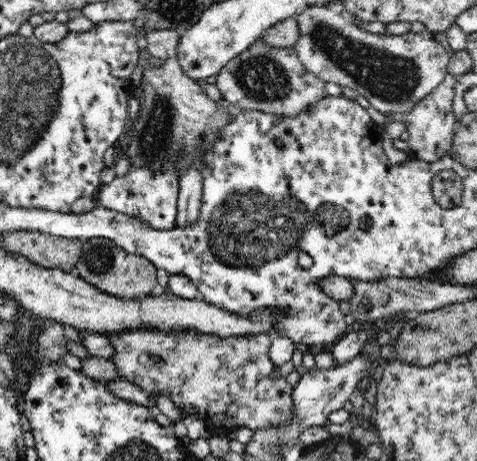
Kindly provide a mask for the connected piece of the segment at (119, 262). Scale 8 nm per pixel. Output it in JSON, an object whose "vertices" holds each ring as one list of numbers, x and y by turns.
{"vertices":[[88,238,82,241,82,249,75,264,79,276,102,292,115,297,138,298,158,290,156,283,157,268,146,258,124,251,106,238]]}

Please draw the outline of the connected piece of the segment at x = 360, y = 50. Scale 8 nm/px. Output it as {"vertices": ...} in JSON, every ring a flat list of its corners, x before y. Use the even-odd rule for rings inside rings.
{"vertices":[[322,5,308,7,297,19,300,38,294,48,306,70,325,83,352,88,378,112,394,118,408,114,442,82,454,51,446,31,369,32,356,27,349,16]]}

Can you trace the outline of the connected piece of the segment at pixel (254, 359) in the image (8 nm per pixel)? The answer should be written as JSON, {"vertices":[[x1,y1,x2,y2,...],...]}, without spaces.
{"vertices":[[126,331,110,334,114,346,112,361,123,380,134,383,157,398,158,392,170,396,178,408,190,409,203,420,207,437,227,436,232,430,247,426,254,430,266,425,287,423,291,407,292,387,284,378,270,379,276,369,269,359,272,337,266,334,240,338,218,338,197,332]]}

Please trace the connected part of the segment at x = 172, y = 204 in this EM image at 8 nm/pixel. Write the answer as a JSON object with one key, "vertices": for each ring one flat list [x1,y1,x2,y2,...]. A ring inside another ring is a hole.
{"vertices":[[168,162,162,170,134,168,128,174,117,177,109,186,100,190,100,206,130,217,142,218,156,230,174,229,178,212,178,173,173,170,173,162]]}

